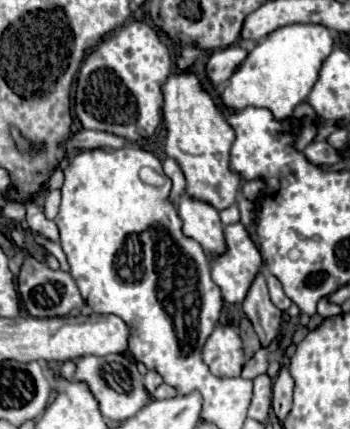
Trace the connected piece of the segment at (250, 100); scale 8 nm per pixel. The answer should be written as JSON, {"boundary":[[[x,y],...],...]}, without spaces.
{"boundary":[[[291,24],[277,28],[257,42],[247,58],[235,68],[229,84],[219,94],[223,108],[243,110],[247,106],[265,106],[275,120],[293,120],[297,104],[305,102],[313,84],[317,82],[323,60],[333,48],[329,30],[321,24]]]}

